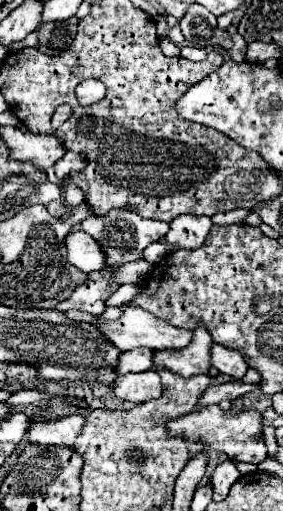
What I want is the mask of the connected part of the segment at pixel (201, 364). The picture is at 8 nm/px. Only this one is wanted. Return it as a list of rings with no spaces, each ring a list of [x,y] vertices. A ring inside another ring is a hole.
[[[203,326],[193,330],[193,344],[185,350],[163,350],[157,352],[157,368],[167,368],[181,378],[191,378],[197,374],[209,374],[211,368],[211,346],[213,340]]]

